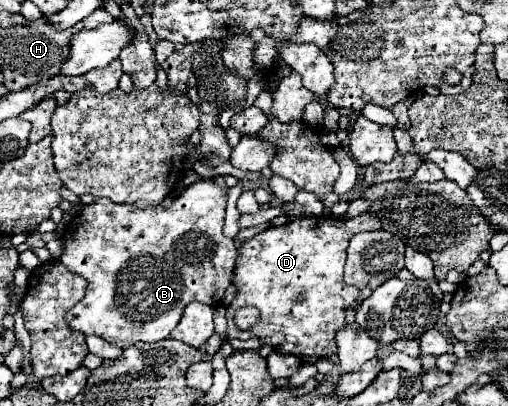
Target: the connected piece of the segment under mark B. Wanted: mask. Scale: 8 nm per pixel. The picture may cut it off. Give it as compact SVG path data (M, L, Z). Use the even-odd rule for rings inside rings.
M202 180L180 194L170 208L136 208L136 204L116 204L108 198L96 198L94 204L84 206L68 224L64 254L60 256L60 262L70 272L78 272L88 282L86 296L66 312L68 328L84 336L100 336L112 346L128 348L140 340L166 340L192 300L218 306L232 282L232 270L238 258L234 242L222 234L226 200L228 192L216 180Z

